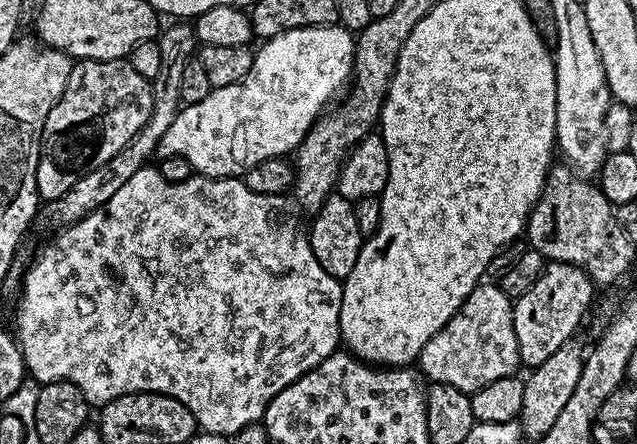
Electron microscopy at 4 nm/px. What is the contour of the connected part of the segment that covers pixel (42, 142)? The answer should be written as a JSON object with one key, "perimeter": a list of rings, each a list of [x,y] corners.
{"perimeter":[[[126,59],[118,61],[86,61],[77,60],[70,71],[70,79],[66,83],[66,91],[54,103],[50,115],[46,115],[46,123],[40,132],[38,142],[38,167],[36,168],[36,191],[41,202],[47,203],[66,195],[82,175],[94,171],[94,167],[102,167],[106,159],[114,159],[122,147],[129,145],[142,131],[146,119],[152,114],[152,82],[147,81]]]}

